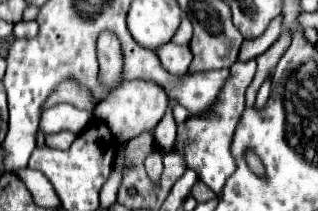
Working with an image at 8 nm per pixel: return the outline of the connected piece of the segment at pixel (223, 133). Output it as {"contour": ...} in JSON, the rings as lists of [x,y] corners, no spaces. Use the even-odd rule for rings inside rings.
{"contour":[[[256,60],[236,62],[230,68],[230,74],[232,76],[228,84],[218,98],[218,106],[214,106],[214,110],[210,110],[206,116],[190,116],[186,122],[178,124],[178,142],[174,144],[174,150],[186,154],[188,168],[192,168],[198,174],[198,178],[216,194],[220,194],[224,182],[236,170],[236,160],[230,152],[230,144],[244,112],[244,92],[256,74]]]}

